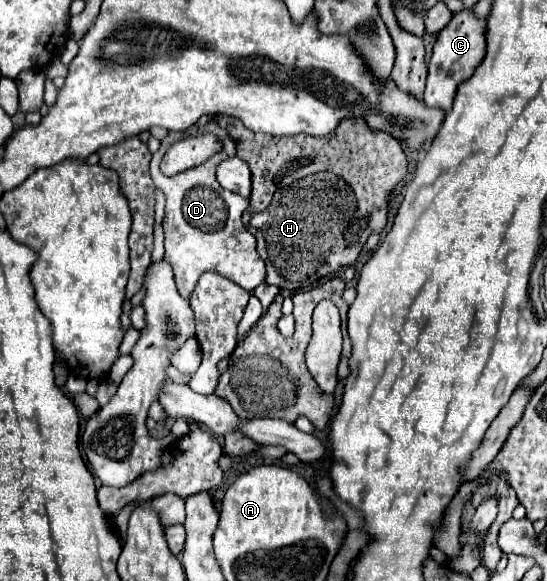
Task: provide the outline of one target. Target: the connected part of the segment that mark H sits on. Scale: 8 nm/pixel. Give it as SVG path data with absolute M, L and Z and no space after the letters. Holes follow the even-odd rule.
M218 117L230 137L236 141L236 155L248 163L252 171L250 207L244 211L244 227L258 241L258 255L266 263L266 283L278 289L296 291L314 285L340 267L352 265L364 249L372 233L382 233L388 221L388 195L408 173L408 161L400 143L388 133L372 133L364 119L344 119L338 129L326 137L292 135L272 137L248 131L238 119ZM256 213L262 213L262 223L250 223Z

